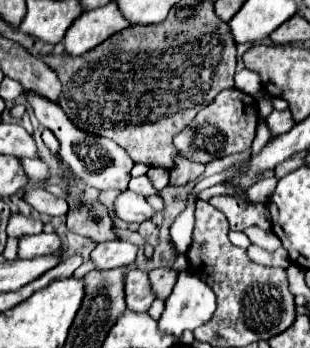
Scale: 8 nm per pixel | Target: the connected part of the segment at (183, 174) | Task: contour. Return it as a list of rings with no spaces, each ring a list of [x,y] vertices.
[[[177,154],[175,156],[175,166],[171,168],[171,176],[169,176],[169,184],[173,186],[183,186],[189,182],[189,174],[195,174],[195,172],[201,172],[203,170],[203,164],[197,164],[197,162],[191,162],[187,160],[185,156]]]

